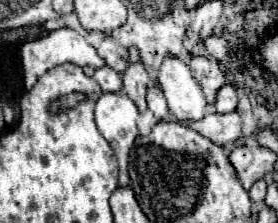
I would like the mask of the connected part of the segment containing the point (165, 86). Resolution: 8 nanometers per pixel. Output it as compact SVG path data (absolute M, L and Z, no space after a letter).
M165 58L159 70L159 84L167 98L169 112L179 122L203 120L207 116L205 96L183 60Z

